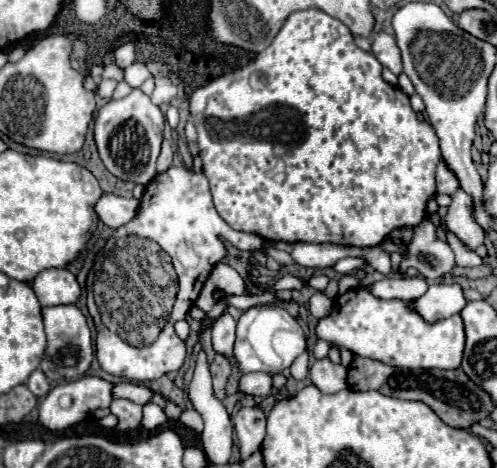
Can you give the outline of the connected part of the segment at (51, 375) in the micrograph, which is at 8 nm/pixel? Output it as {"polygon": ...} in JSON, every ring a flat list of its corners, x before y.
{"polygon":[[76,305,44,307,42,315,44,315,46,337,48,337,46,353,44,353,44,359,42,359,42,371,48,375,48,379,58,381,58,383,82,377,88,371,88,367,94,359,92,337,90,337,86,317,80,313,80,309]]}

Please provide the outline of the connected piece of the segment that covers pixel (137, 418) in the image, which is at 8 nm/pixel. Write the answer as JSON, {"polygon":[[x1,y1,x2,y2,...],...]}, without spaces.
{"polygon":[[114,399,110,405,110,413,118,417,118,427,120,431,130,431,138,429,142,421,142,405,136,405,126,399]]}

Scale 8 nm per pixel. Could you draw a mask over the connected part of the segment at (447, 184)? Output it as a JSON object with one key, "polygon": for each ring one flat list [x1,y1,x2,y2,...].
{"polygon":[[444,161,438,163,438,169,436,169,436,183,438,183,438,193,446,193,446,195,452,195,460,183,458,183,458,177,448,169,448,165]]}

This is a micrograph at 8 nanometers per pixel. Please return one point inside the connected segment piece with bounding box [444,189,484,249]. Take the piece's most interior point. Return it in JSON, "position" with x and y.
{"position":[459,220]}

